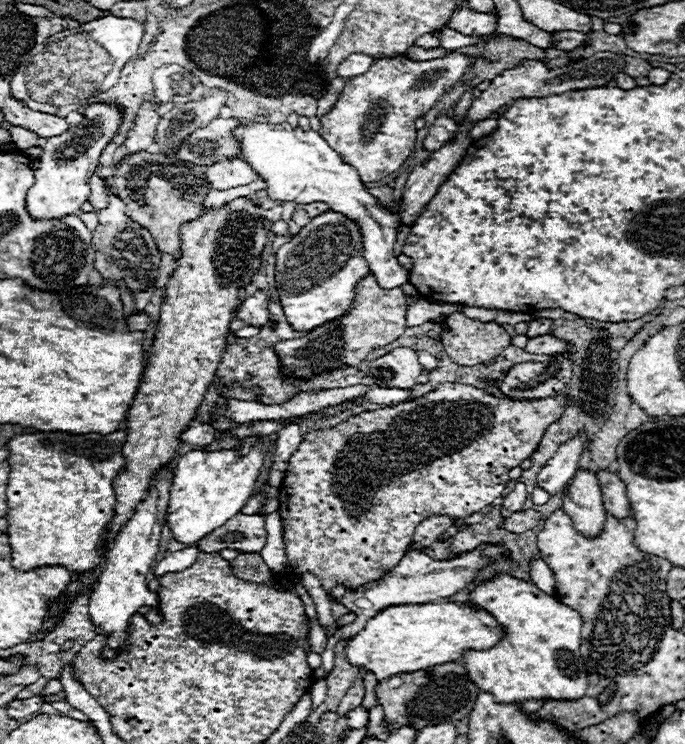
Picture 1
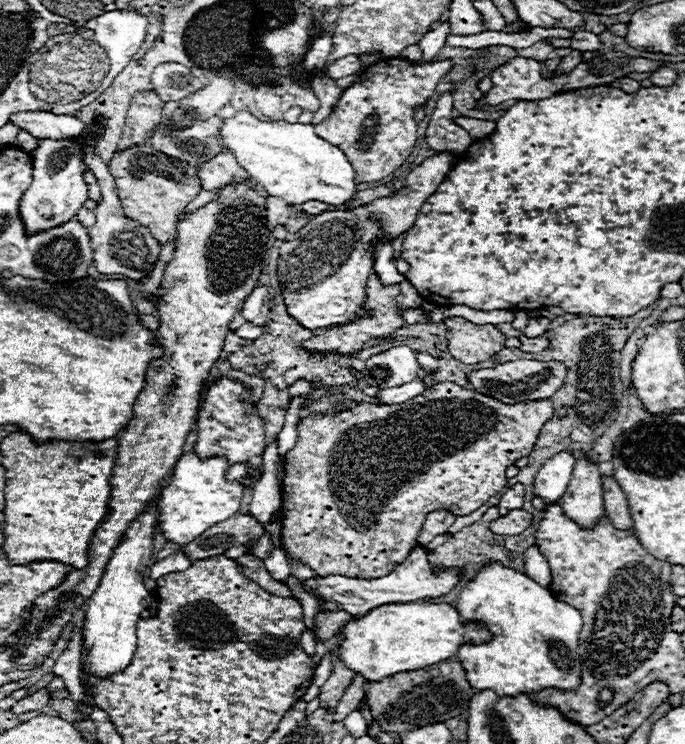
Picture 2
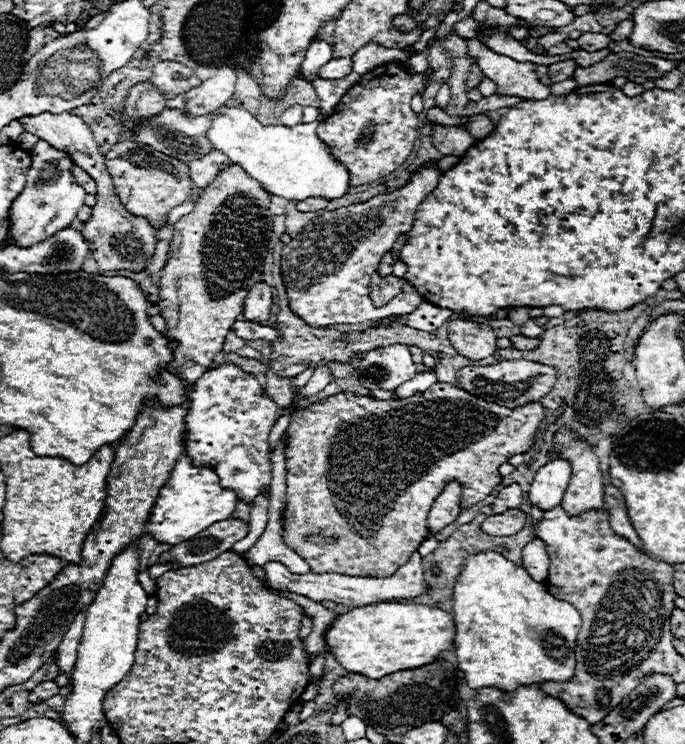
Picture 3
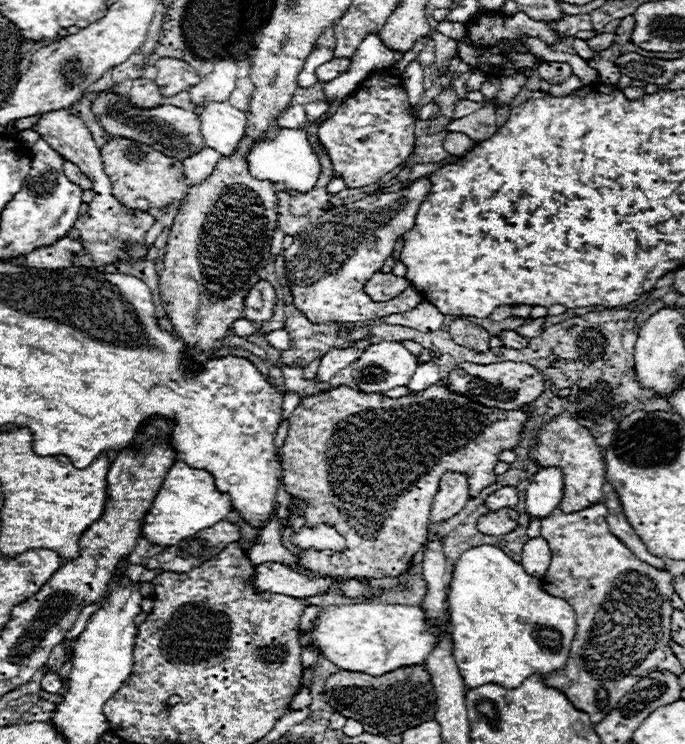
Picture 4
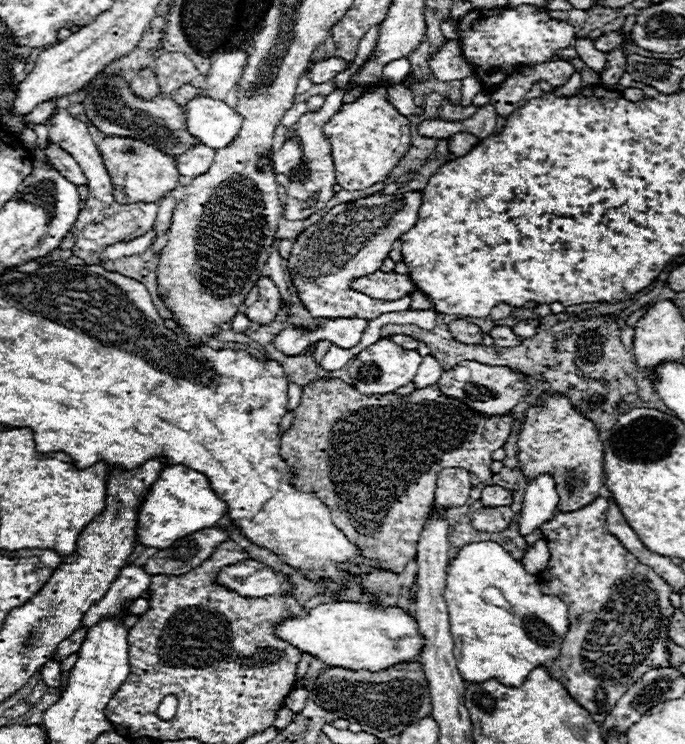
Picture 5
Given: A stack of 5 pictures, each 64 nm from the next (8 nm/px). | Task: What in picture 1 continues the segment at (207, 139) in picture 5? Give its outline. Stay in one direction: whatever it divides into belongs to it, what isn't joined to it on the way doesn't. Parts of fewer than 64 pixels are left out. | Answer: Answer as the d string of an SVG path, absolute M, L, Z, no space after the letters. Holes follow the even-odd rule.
M254 122L250 126L240 124L232 134L240 146L240 158L248 162L248 166L260 178L264 178L268 186L266 192L270 198L296 204L326 202L330 210L350 216L362 228L364 258L368 260L370 272L376 276L378 284L382 288L396 288L408 282L408 270L402 270L394 256L398 216L386 212L382 204L364 190L356 168L346 164L340 154L332 150L318 132L302 130L300 126L292 128L288 122Z

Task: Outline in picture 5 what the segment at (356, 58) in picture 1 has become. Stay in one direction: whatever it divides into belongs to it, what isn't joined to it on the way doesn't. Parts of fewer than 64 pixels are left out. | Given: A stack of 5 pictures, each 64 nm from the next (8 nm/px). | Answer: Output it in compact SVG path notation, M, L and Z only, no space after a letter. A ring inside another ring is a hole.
M328 58L322 62L316 62L310 72L308 78L312 80L312 84L324 84L328 80L332 80L336 74L340 74L346 68L346 62L340 58Z

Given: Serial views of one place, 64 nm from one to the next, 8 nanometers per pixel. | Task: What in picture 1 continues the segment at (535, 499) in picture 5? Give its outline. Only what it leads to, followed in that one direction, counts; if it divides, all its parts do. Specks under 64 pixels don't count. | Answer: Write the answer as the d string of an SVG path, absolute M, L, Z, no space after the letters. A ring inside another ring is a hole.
M584 434L572 438L542 466L538 472L538 486L550 496L562 492L578 470L578 456L586 450L588 438Z

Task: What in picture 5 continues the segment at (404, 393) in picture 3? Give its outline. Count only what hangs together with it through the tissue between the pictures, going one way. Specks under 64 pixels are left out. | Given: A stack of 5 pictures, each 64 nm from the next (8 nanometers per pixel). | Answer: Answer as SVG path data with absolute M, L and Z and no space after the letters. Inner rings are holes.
M424 356L422 364L420 364L420 372L416 372L416 380L414 380L416 388L436 384L436 380L442 376L442 372L444 372L444 368L434 356Z

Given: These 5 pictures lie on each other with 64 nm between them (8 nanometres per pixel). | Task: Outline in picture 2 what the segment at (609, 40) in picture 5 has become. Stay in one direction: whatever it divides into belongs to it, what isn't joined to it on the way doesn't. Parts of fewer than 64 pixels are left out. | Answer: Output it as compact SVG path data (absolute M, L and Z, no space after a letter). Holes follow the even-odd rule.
M578 30L572 36L572 50L594 52L594 50L600 50L600 46L602 46L602 40L600 40L598 34L592 34L592 32L586 32L586 30Z

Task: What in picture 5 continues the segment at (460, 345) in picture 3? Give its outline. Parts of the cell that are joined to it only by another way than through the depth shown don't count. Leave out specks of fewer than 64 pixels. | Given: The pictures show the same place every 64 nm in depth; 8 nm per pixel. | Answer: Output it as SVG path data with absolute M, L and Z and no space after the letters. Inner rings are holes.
M454 320L448 324L448 330L452 332L452 336L464 344L480 344L482 340L482 332L476 324L470 324L466 320Z

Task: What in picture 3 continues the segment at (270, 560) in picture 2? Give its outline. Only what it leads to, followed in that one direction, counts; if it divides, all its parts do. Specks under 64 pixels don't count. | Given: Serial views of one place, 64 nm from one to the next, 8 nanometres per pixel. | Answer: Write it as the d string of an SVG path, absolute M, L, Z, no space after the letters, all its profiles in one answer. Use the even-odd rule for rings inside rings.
M418 552L410 556L410 560L394 574L388 578L352 578L352 576L342 576L342 574L292 574L284 564L280 562L268 562L262 566L266 584L274 590L284 590L284 592L294 592L300 596L306 596L310 600L334 600L338 604L344 604L346 608L356 608L356 606L366 606L366 604L376 604L382 600L392 600L392 598L412 598L424 592L424 572L422 572L422 558Z

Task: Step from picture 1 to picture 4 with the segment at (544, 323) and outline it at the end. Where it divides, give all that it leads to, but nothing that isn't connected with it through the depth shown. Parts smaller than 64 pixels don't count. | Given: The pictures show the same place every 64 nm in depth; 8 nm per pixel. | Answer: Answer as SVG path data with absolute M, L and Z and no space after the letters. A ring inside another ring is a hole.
M526 318L524 324L516 328L516 332L524 338L532 338L532 336L538 336L542 328L544 328L544 318Z

